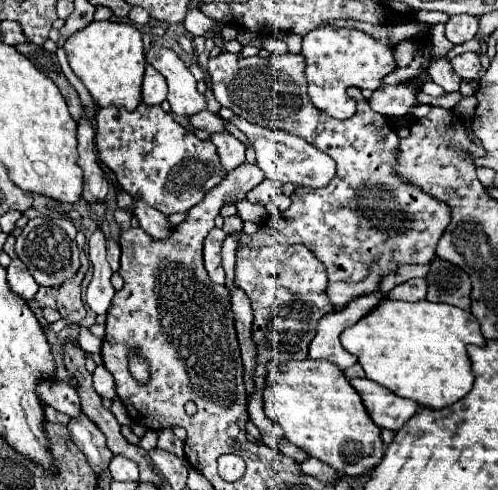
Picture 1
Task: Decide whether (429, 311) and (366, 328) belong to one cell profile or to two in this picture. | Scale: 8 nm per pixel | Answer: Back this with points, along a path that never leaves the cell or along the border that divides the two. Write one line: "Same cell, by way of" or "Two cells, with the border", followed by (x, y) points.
Same cell, by way of (427, 308), (397, 328)

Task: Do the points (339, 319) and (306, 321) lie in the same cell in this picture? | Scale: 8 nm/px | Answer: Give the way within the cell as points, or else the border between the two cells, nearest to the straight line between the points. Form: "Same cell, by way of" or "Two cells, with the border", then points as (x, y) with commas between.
Two cells, with the border (307, 357), (310, 342), (316, 335), (318, 322), (335, 309)

